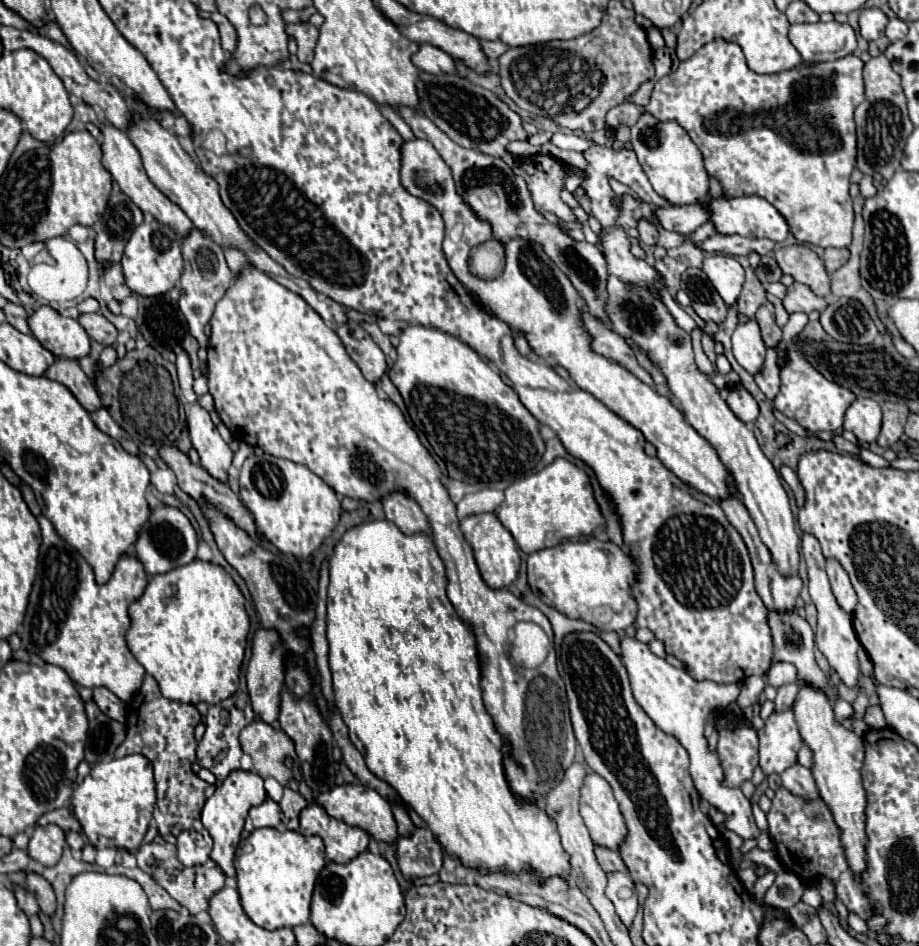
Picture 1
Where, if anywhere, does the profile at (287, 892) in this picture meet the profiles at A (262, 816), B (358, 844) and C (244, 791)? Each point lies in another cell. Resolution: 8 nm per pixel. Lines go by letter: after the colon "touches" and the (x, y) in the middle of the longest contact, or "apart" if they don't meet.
A: touches (264, 827)
B: touches (317, 836)
C: touches (234, 858)

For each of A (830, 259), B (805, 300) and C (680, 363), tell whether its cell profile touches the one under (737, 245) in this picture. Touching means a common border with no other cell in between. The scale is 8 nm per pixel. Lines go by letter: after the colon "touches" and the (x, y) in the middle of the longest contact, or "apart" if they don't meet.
A: apart
B: apart
C: apart

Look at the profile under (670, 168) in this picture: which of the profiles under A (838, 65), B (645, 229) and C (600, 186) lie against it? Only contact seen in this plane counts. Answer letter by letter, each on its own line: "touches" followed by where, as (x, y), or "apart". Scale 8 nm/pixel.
A: touches (681, 128)
B: apart
C: touches (648, 178)

